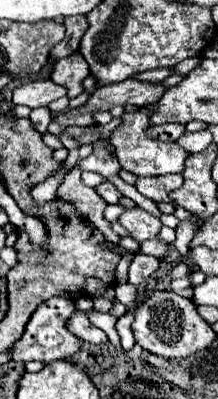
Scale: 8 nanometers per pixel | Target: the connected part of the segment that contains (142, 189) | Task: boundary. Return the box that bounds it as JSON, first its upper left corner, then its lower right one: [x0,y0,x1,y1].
[137,175,183,201]

